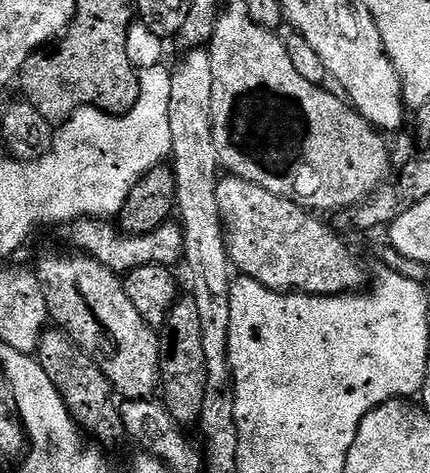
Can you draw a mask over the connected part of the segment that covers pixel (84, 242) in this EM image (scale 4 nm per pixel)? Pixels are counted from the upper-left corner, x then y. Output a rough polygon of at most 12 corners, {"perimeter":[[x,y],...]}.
{"perimeter":[[78,219],[81,253],[117,274],[175,265],[183,234],[165,226],[119,234],[107,219]]}

